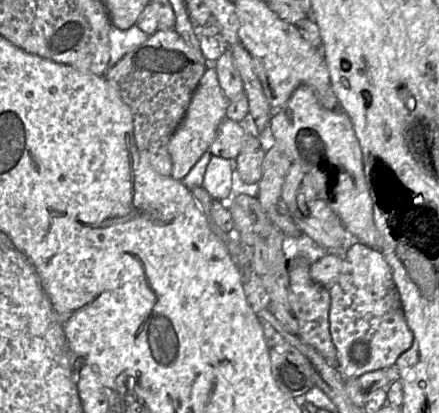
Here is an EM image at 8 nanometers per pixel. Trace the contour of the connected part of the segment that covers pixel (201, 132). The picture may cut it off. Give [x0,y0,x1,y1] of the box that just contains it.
[168,64,229,181]

